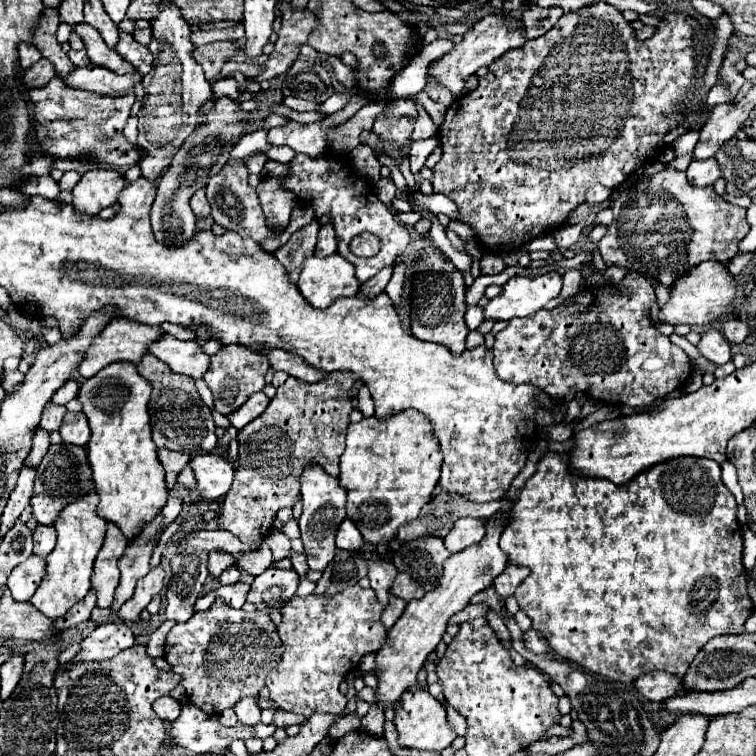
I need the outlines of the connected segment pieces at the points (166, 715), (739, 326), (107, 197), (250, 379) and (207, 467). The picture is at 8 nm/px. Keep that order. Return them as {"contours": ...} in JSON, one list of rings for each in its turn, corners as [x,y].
{"contours":[[[[163,696],[163,698],[159,698],[159,700],[153,702],[153,710],[155,710],[155,714],[157,714],[161,720],[173,722],[173,720],[177,720],[179,714],[181,714],[181,704],[179,704],[177,700],[173,700],[171,696]]],[[[727,320],[723,324],[723,336],[731,342],[731,344],[743,344],[745,338],[749,336],[751,326],[743,320]]],[[[91,170],[73,188],[73,208],[83,216],[97,216],[103,208],[117,202],[119,192],[127,186],[115,170]]],[[[235,344],[223,346],[215,356],[211,356],[209,370],[203,376],[209,390],[213,392],[215,410],[221,412],[223,416],[229,416],[233,410],[243,406],[251,394],[265,388],[267,370],[269,370],[269,362],[261,354],[255,354],[255,352],[251,352],[243,346],[235,346]]],[[[209,452],[209,454],[195,456],[189,464],[197,480],[197,488],[195,488],[197,500],[191,502],[219,500],[229,492],[233,482],[233,466],[229,460]]]]}

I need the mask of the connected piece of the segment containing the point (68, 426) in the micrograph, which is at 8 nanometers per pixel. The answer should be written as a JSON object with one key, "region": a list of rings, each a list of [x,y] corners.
{"region":[[[67,412],[63,418],[63,424],[59,428],[59,434],[61,434],[65,444],[85,446],[89,442],[89,436],[91,436],[85,414],[83,412]]]}

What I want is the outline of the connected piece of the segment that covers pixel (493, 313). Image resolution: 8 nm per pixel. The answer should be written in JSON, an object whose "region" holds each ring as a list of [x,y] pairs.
{"region":[[[547,272],[537,278],[513,276],[499,296],[489,300],[485,306],[485,316],[495,320],[511,320],[519,316],[529,316],[541,310],[549,300],[557,298],[563,288],[561,272]]]}

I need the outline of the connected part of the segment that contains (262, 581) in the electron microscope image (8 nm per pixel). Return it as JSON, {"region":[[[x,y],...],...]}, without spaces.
{"region":[[[269,568],[263,574],[255,576],[247,594],[247,602],[253,602],[257,610],[265,614],[279,612],[285,606],[285,602],[297,592],[297,586],[299,576],[295,570]]]}

